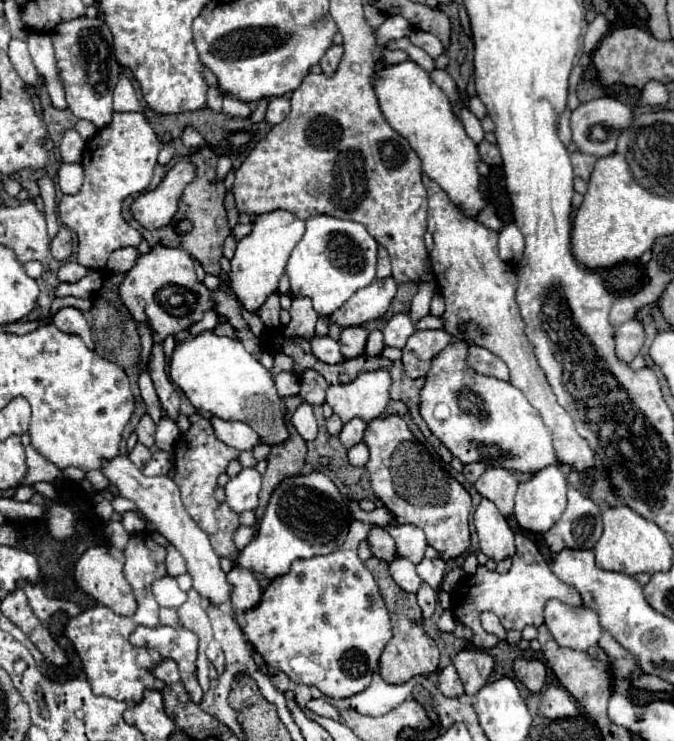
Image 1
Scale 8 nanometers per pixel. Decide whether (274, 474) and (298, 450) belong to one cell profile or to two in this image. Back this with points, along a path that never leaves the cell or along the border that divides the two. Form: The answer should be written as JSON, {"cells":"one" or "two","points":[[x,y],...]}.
{"cells":"one","points":[[282,463]]}

